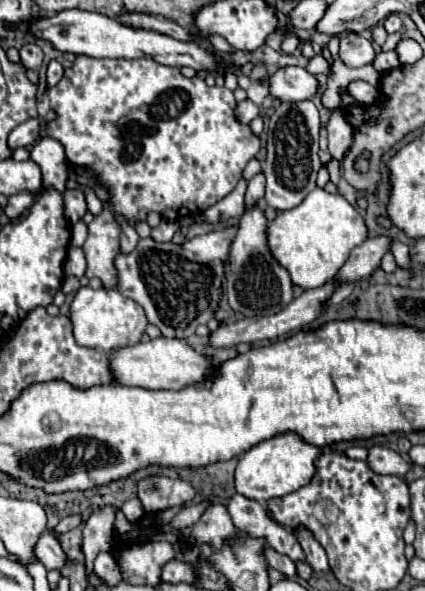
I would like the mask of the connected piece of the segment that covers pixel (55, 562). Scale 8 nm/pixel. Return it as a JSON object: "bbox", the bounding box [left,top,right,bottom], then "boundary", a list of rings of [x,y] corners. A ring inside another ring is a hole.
{"bbox":[33,529,67,571],"boundary":[[[45,529],[39,539],[37,539],[37,545],[35,545],[35,551],[33,551],[33,557],[43,563],[47,567],[47,571],[51,569],[61,569],[65,563],[67,563],[67,555],[65,551],[61,549],[59,541],[55,539],[55,535],[51,535],[49,529]]]}

